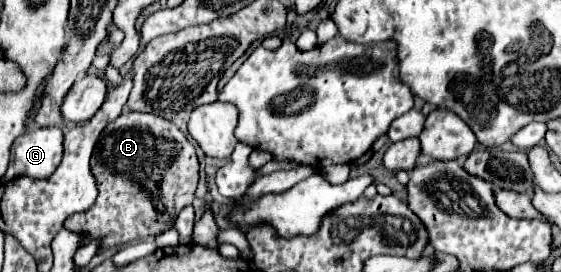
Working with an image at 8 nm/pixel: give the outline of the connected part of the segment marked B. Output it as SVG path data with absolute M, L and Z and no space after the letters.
M125 110L101 132L91 156L91 172L99 190L97 200L89 212L69 216L65 228L83 234L81 244L101 240L99 254L107 248L169 230L177 212L193 204L199 160L195 146L173 122L155 114Z

